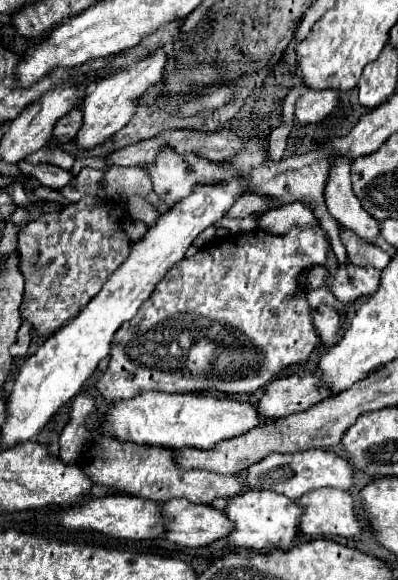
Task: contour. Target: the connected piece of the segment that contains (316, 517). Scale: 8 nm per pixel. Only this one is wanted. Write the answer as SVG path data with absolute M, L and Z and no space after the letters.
M323 487L301 495L297 503L305 509L301 517L301 533L313 539L335 539L335 537L349 539L349 537L359 537L363 533L363 521L357 519L357 507L349 491Z

